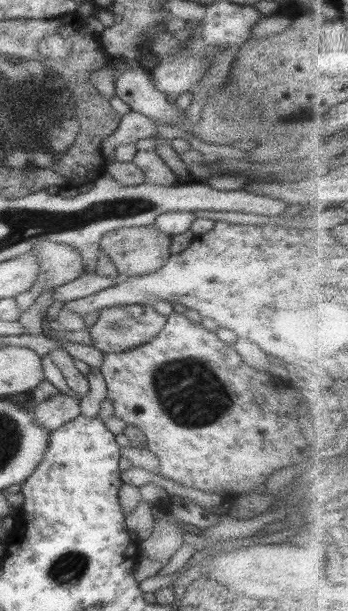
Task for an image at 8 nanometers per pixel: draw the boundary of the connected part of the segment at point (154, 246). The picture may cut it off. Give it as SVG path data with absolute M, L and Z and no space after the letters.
M152 223L107 230L99 238L98 248L113 262L118 274L129 277L146 275L155 272L157 268L161 268L161 265L165 264L170 255L170 244L170 237L163 232L159 232Z

